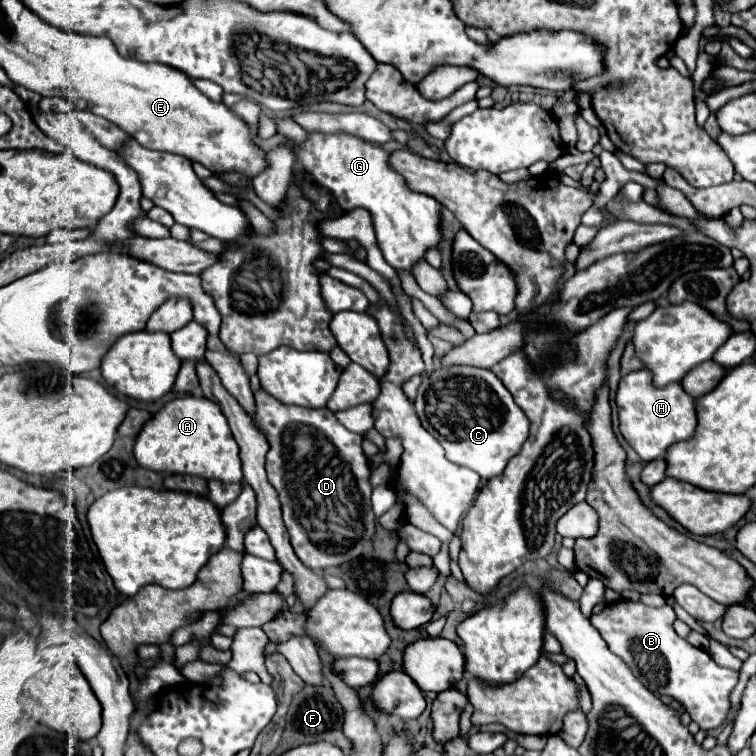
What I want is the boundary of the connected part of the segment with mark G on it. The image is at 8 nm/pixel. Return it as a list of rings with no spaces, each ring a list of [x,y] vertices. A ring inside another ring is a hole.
[[[308,132],[308,138],[298,144],[296,160],[304,172],[334,194],[340,208],[346,212],[350,208],[366,208],[370,212],[376,242],[394,270],[412,272],[412,264],[424,258],[426,248],[440,242],[440,202],[428,194],[412,192],[404,178],[392,170],[390,152],[384,148],[346,132]]]

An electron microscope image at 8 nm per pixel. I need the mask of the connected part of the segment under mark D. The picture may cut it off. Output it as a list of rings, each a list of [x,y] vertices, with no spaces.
[[[262,388],[254,394],[256,398],[256,412],[254,412],[254,422],[258,424],[258,428],[264,432],[268,444],[270,444],[270,450],[268,450],[268,482],[274,486],[274,490],[278,492],[278,500],[282,504],[282,520],[284,520],[284,526],[290,534],[290,542],[292,542],[292,548],[296,552],[296,556],[302,560],[304,566],[308,566],[310,570],[324,570],[324,568],[330,568],[330,566],[340,566],[344,562],[350,562],[352,558],[358,558],[364,550],[364,544],[368,544],[376,532],[376,516],[372,512],[372,502],[370,502],[370,494],[372,494],[372,484],[370,484],[370,464],[368,464],[368,458],[364,456],[362,452],[362,436],[360,434],[354,434],[350,432],[348,428],[344,428],[338,418],[334,416],[332,410],[328,408],[302,408],[302,406],[286,406],[286,404],[280,404],[278,400],[274,400],[268,392],[264,392]]]

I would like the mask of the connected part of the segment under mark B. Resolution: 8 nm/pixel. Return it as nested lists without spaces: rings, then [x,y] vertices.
[[[628,600],[606,604],[600,614],[590,618],[608,648],[628,664],[632,674],[650,692],[656,696],[670,696],[680,702],[700,730],[708,732],[724,724],[730,712],[730,694],[738,684],[738,672],[718,666],[708,652],[694,648],[680,638],[672,628],[674,620],[676,612],[672,606],[650,608],[642,602]]]

